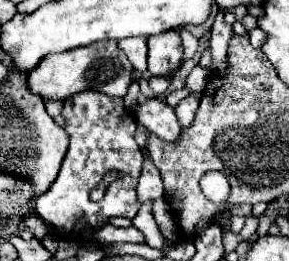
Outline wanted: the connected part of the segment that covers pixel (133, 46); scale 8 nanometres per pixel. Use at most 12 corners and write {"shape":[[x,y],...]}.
{"shape":[[146,38],[118,40],[134,70],[146,70]]}

